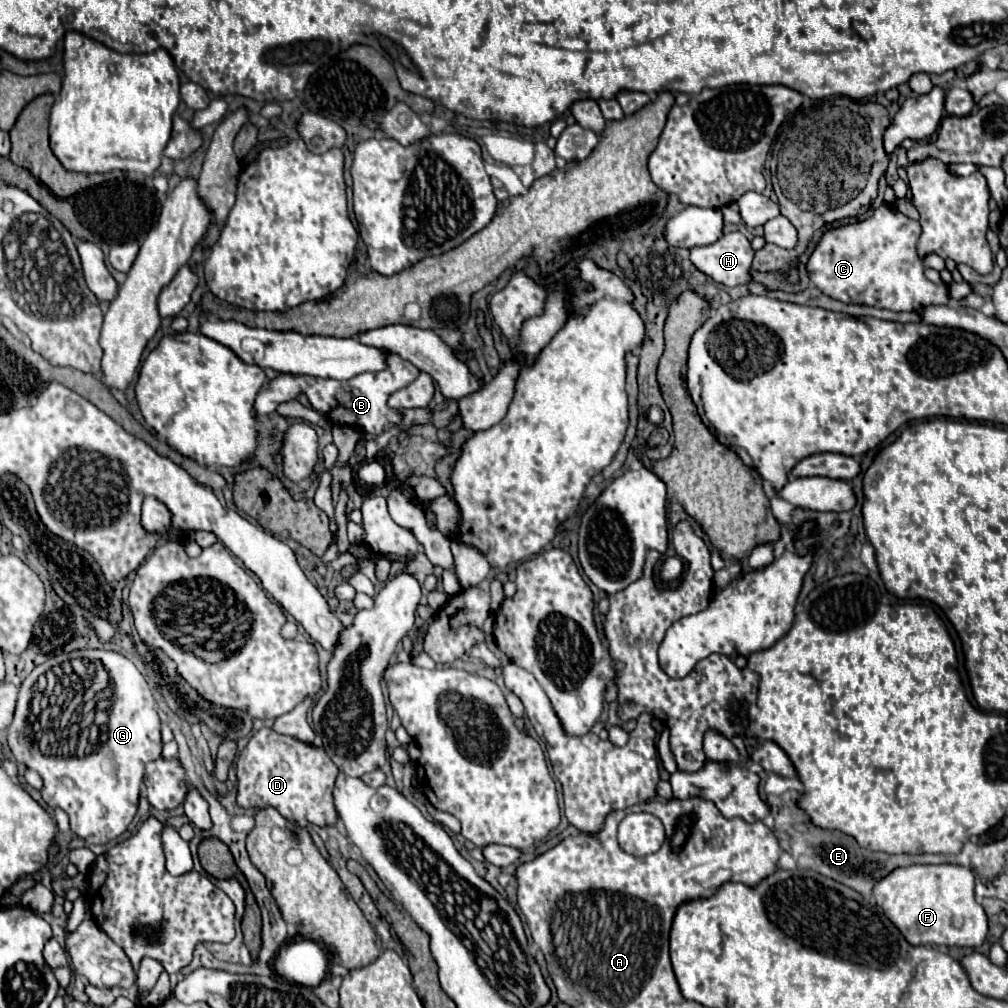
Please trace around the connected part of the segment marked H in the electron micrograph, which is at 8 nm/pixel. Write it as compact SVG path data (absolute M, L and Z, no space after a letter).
M742 232L724 234L714 244L690 250L692 264L714 282L724 286L748 282L752 258L754 250Z

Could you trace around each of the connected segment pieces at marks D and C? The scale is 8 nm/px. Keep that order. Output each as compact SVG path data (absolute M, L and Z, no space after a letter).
M262 728L250 738L248 746L240 752L240 756L236 760L236 774L238 774L238 798L236 800L244 808L266 808L266 806L272 806L286 820L310 822L314 826L328 828L328 826L334 826L338 822L338 812L334 808L334 796L332 796L334 780L336 780L338 772L340 770L328 758L324 748L300 742L294 736L278 734L272 728Z
M882 204L874 210L874 214L862 222L848 224L842 228L828 230L812 252L806 268L812 284L826 296L840 300L844 304L862 304L886 310L920 310L924 306L944 306L950 302L948 286L934 284L924 276L924 264L916 254L916 242L920 236L920 224L916 220L906 218L900 212L894 212L888 204Z

